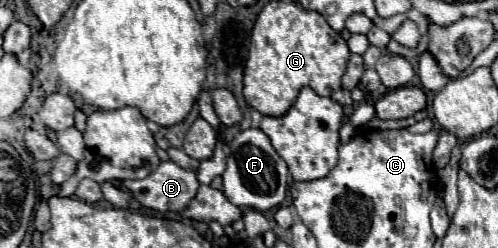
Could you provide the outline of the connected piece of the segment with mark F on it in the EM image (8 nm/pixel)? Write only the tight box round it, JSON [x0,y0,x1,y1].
[222,129,288,211]

